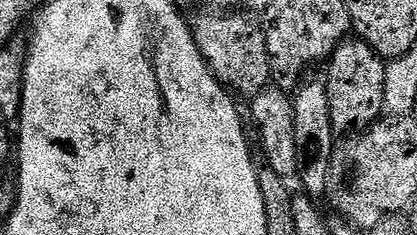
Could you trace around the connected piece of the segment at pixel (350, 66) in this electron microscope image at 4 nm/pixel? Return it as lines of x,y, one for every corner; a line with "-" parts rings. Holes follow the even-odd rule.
345,41
327,64
328,105
333,132
363,133
381,118
384,108
385,60
363,41
-
380,115
380,116
379,116

